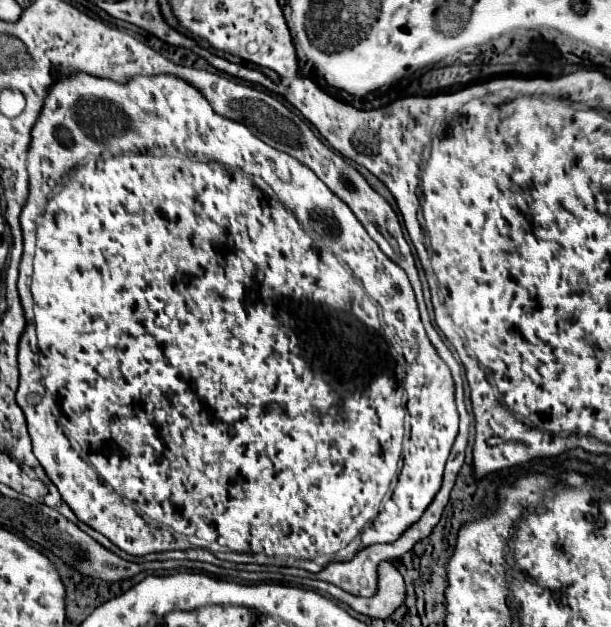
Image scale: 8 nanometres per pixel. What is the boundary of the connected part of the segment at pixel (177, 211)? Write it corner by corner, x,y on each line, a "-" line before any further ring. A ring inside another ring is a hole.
73,74
73,78
65,78
65,80
61,80
61,82
57,82
57,84
55,84
55,86
53,86
53,88
51,88
51,92
49,92
49,94
47,94
47,98
45,98
45,106
43,106
43,110
41,110
41,118
39,118
39,122
37,122
37,124
35,124
35,128
33,128
33,142
31,142
31,148
29,148
29,154
27,154
27,156
29,156
29,162
27,162
27,168
29,168
29,200
27,200
27,204
25,204
25,208
23,208
23,212
21,212
21,228
23,228
23,240
25,240
25,250
23,250
23,260
21,260
21,268
19,268
19,282
17,282
17,288
19,288
19,296
21,296
21,304
23,304
23,308
25,308
25,318
27,318
27,330
25,330
25,332
23,332
23,338
21,338
21,342
19,342
19,390
17,390
17,404
19,404
19,406
21,406
21,410
23,410
23,412
25,412
25,418
27,418
27,424
29,424
29,436
31,436
31,440
33,440
33,454
35,454
35,456
37,456
37,460
39,460
39,462
41,462
41,466
43,466
43,468
45,468
45,472
47,472
47,476
49,476
49,478
51,478
51,482
53,482
53,484
55,484
55,486
57,486
57,490
59,490
59,494
61,494
61,496
63,496
63,500
65,500
65,502
67,502
67,504
69,504
69,508
71,508
71,510
73,510
73,512
75,512
75,516
77,516
77,518
79,518
79,520
81,520
81,522
85,522
85,524
87,524
87,526
91,526
91,528
93,528
93,530
97,530
97,532
101,532
101,534
103,534
103,536
107,536
107,538
109,538
109,540
111,540
111,542
113,542
113,544
115,544
115,546
117,546
117,548
121,548
121,550
125,550
125,552
127,552
127,554
133,554
133,556
145,556
145,554
149,554
149,552
165,552
165,550
185,550
185,548
197,548
197,546
193,546
193,540
197,540
197,538
201,538
201,540
207,540
207,542
217,542
217,544
221,544
221,546
227,546
227,548
231,548
231,550
229,550
229,552
227,552
227,554
215,554
215,556
219,556
219,558
223,558
223,560
231,560
231,562
257,562
257,564
273,564
273,566
295,566
295,568
303,568
303,570
309,570
309,572
319,572
319,570
321,570
321,568
323,568
323,566
325,566
325,564
329,564
329,562
337,562
337,560
341,560
341,558
343,558
343,560
351,560
351,558
353,558
353,554
355,554
355,552
357,552
357,550
361,550
361,548
365,548
365,546
371,546
371,544
379,544
379,542
393,542
393,540
397,540
397,538
399,538
399,536
401,536
401,534
403,534
403,532
405,532
405,528
409,528
409,526
411,526
411,524
413,524
413,522
417,522
417,520
419,520
419,518
421,518
421,514
423,514
423,512
425,512
425,508
427,508
427,506
429,506
429,504
431,504
431,500
433,500
433,498
435,498
435,494
437,494
437,492
439,492
439,488
441,488
441,478
443,478
443,468
445,468
445,462
447,462
447,456
449,456
449,452
451,452
451,446
453,446
453,442
455,442
455,436
457,436
457,424
459,424
459,414
457,414
457,408
455,408
455,396
453,396
453,394
455,394
455,388
453,388
453,378
451,378
451,372
449,372
449,368
447,368
447,364
445,364
445,362
443,362
443,360
441,360
441,358
439,358
439,356
437,356
437,352
435,352
435,348
433,348
433,344
431,344
431,342
429,342
429,338
427,338
427,334
425,334
425,330
423,330
423,324
421,324
421,318
419,318
419,310
417,310
417,302
415,302
415,294
413,294
413,288
411,288
411,284
409,284
409,280
407,280
407,276
405,276
405,272
403,272
403,270
401,270
401,268
399,268
399,266
397,266
397,264
395,264
395,262
391,262
391,260
389,260
389,258
387,258
387,256
385,256
385,254
383,254
383,252
381,252
381,250
379,250
379,246
377,246
377,244
375,244
375,242
373,242
373,240
371,240
371,238
369,238
369,234
367,234
367,232
365,232
365,228
363,228
363,226
361,226
361,224
359,224
359,220
357,220
357,218
355,218
355,216
353,216
353,212
351,212
351,210
349,210
349,206
347,206
347,204
345,204
345,202
341,202
341,200
339,200
339,198
337,198
337,196
335,196
335,194
333,194
333,192
331,192
331,190
329,190
329,188
327,188
327,186
325,186
325,184
323,184
323,182
321,182
321,180
319,180
319,178
317,178
317,176
315,176
315,174
313,174
313,172
311,172
311,170
309,170
309,168
307,168
307,166
303,166
303,164
301,164
301,162
297,162
297,160
295,160
295,158
291,158
291,156
289,156
289,154
285,154
285,152
279,152
279,150
275,150
275,148
271,148
271,146
267,146
267,144
265,144
265,142
261,142
261,140
259,140
259,138
255,138
255,136
253,136
253,134
251,134
251,132
249,132
249,128
245,128
245,126
243,126
243,124
239,124
239,122
231,122
231,120
227,120
227,118
223,118
223,116
219,116
219,114
215,114
215,112
213,112
213,110
211,110
211,106
209,106
209,102
207,102
207,100
205,100
205,98
203,98
203,96
201,96
201,94
199,94
199,92
197,92
197,90
195,90
195,88
193,88
193,86
191,86
191,84
187,84
187,82
183,82
183,80
181,80
181,78
175,78
175,76
167,76
167,74
161,74
161,76
155,76
155,78
151,78
151,76
149,76
149,78
147,78
147,76
133,76
133,78
131,78
131,80
129,80
129,82
127,82
127,84
117,84
117,82
113,82
113,80
105,80
105,78
93,78
93,76
89,76
89,74
-
73,168
75,168
75,172
73,172
73,174
71,174
71,176
69,176
69,180
67,180
67,182
65,182
65,186
63,186
63,190
61,190
61,192
59,192
59,194
57,194
57,196
53,196
53,198
51,198
51,200
49,200
49,204
47,204
47,208
45,208
45,198
49,198
49,194
51,194
51,190
53,190
53,188
55,188
55,186
57,186
57,182
59,182
59,180
61,180
61,176
65,176
65,174
67,174
67,172
69,172
69,170
73,170
-
241,170
245,170
245,172
247,172
247,174
259,174
259,178
261,178
261,180
265,180
265,182
267,182
267,184
269,184
269,186
271,186
271,188
273,188
273,192
275,192
275,194
277,194
277,196
275,196
275,194
273,194
273,192
271,192
271,190
269,190
269,186
265,186
265,184
263,184
263,182
259,182
259,178
257,178
257,180
251,180
251,178
249,178
249,176
247,176
247,174
243,174
243,172
241,172
-
41,208
45,208
45,214
43,214
43,216
39,216
39,218
37,218
37,210
41,210
-
403,385
404,385
404,389
405,389
405,391
406,391
406,397
407,397
407,398
406,398
406,399
407,399
407,401
406,401
406,403
405,403
405,406
406,406
406,409
407,409
407,413
406,413
406,415
405,415
405,409
404,409
404,406
403,406
-
49,392
51,392
51,394
53,394
53,398
55,398
55,402
57,402
57,406
59,406
59,422
61,422
61,426
63,426
63,428
61,428
61,426
59,426
59,424
57,424
57,418
55,418
55,414
53,414
53,398
51,398
51,394
49,394
-
395,474
397,474
397,484
395,484
395,488
393,488
393,492
391,492
391,496
389,496
389,498
387,498
387,500
383,500
383,498
385,498
385,494
387,494
387,492
389,492
389,486
391,486
391,480
393,480
393,478
395,478
-
169,528
171,528
171,530
175,530
175,532
179,532
179,534
183,534
183,536
197,536
197,538
189,538
189,540
185,540
185,538
179,538
179,536
177,536
177,534
169,534

